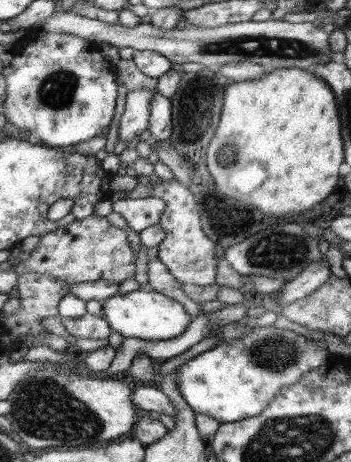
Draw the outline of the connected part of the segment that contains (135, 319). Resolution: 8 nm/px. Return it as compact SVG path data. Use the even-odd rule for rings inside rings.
M141 288L130 293L118 293L106 299L102 314L112 331L121 333L125 338L136 337L144 340L167 340L182 336L192 321L191 314L175 298L158 293L156 290Z

